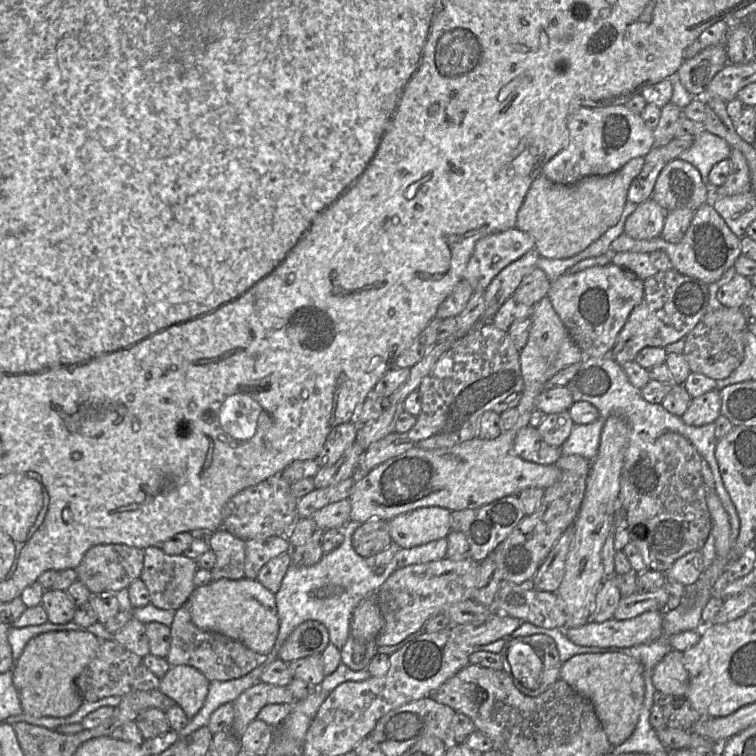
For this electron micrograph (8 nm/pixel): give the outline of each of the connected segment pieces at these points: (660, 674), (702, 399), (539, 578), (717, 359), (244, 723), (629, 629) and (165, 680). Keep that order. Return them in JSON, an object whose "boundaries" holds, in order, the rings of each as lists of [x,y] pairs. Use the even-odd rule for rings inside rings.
{"boundaries":[[[[672,649],[654,668],[652,684],[656,691],[685,698],[689,687],[688,672],[683,665],[683,653]]],[[[717,389],[693,398],[681,415],[683,422],[691,426],[703,426],[716,421],[720,415],[721,396]]],[[[574,524],[570,525],[559,537],[531,579],[531,585],[534,588],[556,593],[564,577],[566,560],[573,538]]],[[[718,306],[709,311],[686,335],[682,355],[689,364],[691,372],[703,374],[714,380],[727,378],[744,359],[744,335],[747,322],[740,308]]],[[[259,682],[243,691],[235,703],[235,717],[231,731],[240,738],[248,725],[256,720],[260,710],[269,704],[294,704],[294,696],[288,686]]],[[[647,611],[627,620],[609,619],[565,628],[568,639],[579,646],[626,648],[652,643],[663,635],[662,611]]],[[[172,666],[160,679],[158,689],[180,706],[191,720],[202,707],[210,681],[196,668]]]]}

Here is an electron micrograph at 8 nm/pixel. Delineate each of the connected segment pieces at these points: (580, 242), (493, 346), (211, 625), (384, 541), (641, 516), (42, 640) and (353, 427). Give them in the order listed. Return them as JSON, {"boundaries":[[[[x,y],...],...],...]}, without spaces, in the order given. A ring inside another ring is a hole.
{"boundaries":[[[[636,157],[612,174],[588,176],[574,184],[554,183],[540,174],[531,183],[518,210],[516,227],[533,237],[540,256],[570,258],[617,224],[627,202],[628,189],[643,164],[644,157]]],[[[492,322],[480,323],[463,338],[457,340],[454,346],[436,362],[417,388],[421,396],[421,411],[416,417],[415,424],[407,432],[393,431],[372,443],[362,455],[358,477],[365,476],[379,464],[411,448],[433,450],[451,447],[478,437],[478,422],[484,412],[494,411],[501,414],[518,405],[524,390],[519,355],[520,351],[516,349],[508,332],[497,328]]],[[[257,579],[212,580],[207,585],[196,587],[187,600],[191,619],[200,629],[214,631],[240,641],[252,651],[266,655],[277,639],[279,618],[275,594]]],[[[371,519],[362,523],[352,535],[352,546],[364,558],[373,557],[392,543],[389,522]]],[[[676,432],[661,435],[640,454],[634,464],[627,463],[623,467],[619,498],[629,498],[629,506],[624,516],[628,522],[630,541],[642,553],[647,569],[666,573],[680,557],[693,550],[701,550],[711,533],[712,520],[706,502],[701,468],[702,457],[694,445]]],[[[66,630],[45,632],[28,641],[11,670],[22,712],[55,718],[76,712],[84,701],[75,680],[95,658],[101,640],[88,631]]],[[[350,420],[334,427],[328,434],[326,441],[315,458],[317,465],[328,467],[336,463],[345,450],[355,442],[359,425]]]]}

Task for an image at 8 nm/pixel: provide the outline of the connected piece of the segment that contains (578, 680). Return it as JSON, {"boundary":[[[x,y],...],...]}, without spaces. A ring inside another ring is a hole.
{"boundary":[[[618,652],[578,654],[562,663],[559,679],[592,702],[612,747],[632,735],[645,695],[643,666],[637,659]]]}

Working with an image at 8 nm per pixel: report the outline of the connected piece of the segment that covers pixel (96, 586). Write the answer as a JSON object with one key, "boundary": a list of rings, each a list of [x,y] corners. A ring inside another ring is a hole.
{"boundary":[[[98,544],[90,548],[75,568],[77,579],[93,594],[115,594],[139,579],[144,561],[144,550],[125,544]]]}

